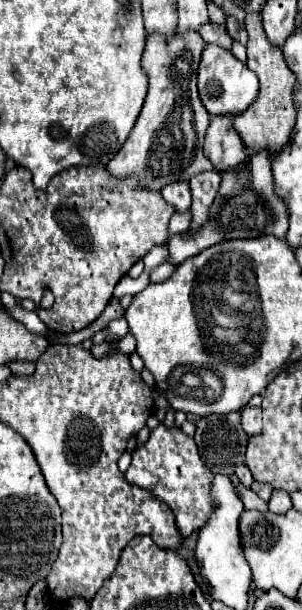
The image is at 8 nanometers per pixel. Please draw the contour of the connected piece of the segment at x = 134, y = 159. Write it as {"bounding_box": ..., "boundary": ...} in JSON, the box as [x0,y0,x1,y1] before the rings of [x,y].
{"bounding_box":[107,31,215,191],"boundary":[[[199,31],[183,33],[183,37],[179,33],[171,37],[163,37],[161,33],[147,35],[143,69],[149,75],[149,91],[131,137],[107,163],[111,175],[121,179],[135,175],[147,189],[161,191],[171,181],[189,181],[197,173],[215,169],[203,155],[203,137],[211,119],[197,93],[197,65],[203,49],[205,41]]]}

